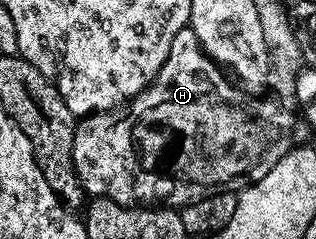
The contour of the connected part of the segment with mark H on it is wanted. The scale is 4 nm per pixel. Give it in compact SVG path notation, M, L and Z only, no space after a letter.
M187 26L179 29L179 33L175 33L175 37L171 41L171 53L167 53L167 61L163 61L163 65L152 83L128 104L129 112L122 119L117 119L113 123L112 118L114 116L112 114L98 113L96 115L86 115L78 122L75 129L75 141L73 142L73 164L75 165L77 180L81 182L81 187L84 189L86 196L110 199L121 206L149 205L152 204L149 203L152 199L158 199L161 202L158 204L164 205L166 208L180 209L188 203L206 199L209 195L216 195L219 191L240 193L255 181L267 177L267 173L271 173L271 169L275 169L275 165L279 165L283 156L295 146L293 130L297 127L297 119L292 115L294 112L290 108L274 105L275 107L269 111L269 120L266 123L245 123L248 121L249 115L245 112L244 94L246 95L246 92L234 86L230 76L209 58L209 54L203 50L201 42L195 37L193 28Z

